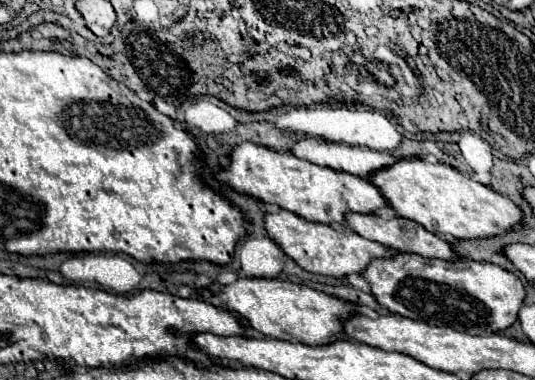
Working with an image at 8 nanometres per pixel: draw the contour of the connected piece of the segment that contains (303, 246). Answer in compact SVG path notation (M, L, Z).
M287 210L279 212L267 212L265 218L265 230L269 238L303 270L313 272L313 274L325 274L325 276L347 276L351 272L363 272L367 262L371 258L379 256L393 256L395 252L391 248L381 246L379 242L371 242L345 226L339 224L319 224L319 222L309 222L305 218L299 218Z

